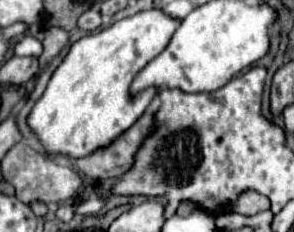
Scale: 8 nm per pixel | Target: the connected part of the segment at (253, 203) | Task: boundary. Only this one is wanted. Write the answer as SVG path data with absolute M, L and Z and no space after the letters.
M247 191L247 193L241 193L239 199L235 201L235 205L231 205L231 209L227 209L227 211L235 211L241 215L257 215L265 209L269 209L267 197L261 193L255 193L255 191Z

